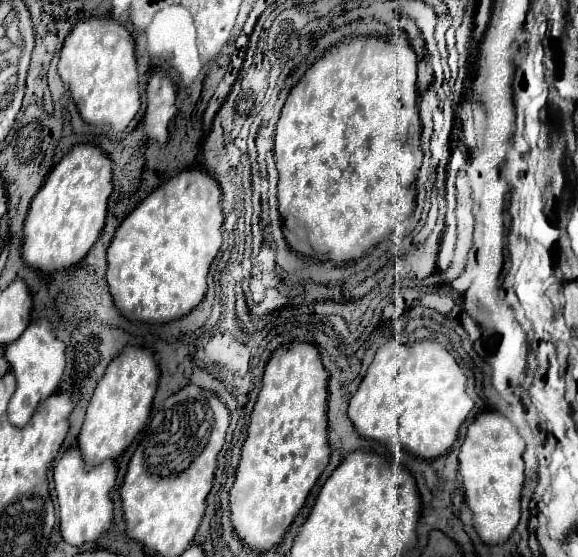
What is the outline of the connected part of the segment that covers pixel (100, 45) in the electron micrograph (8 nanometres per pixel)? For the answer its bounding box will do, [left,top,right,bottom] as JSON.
[59,16,141,132]

